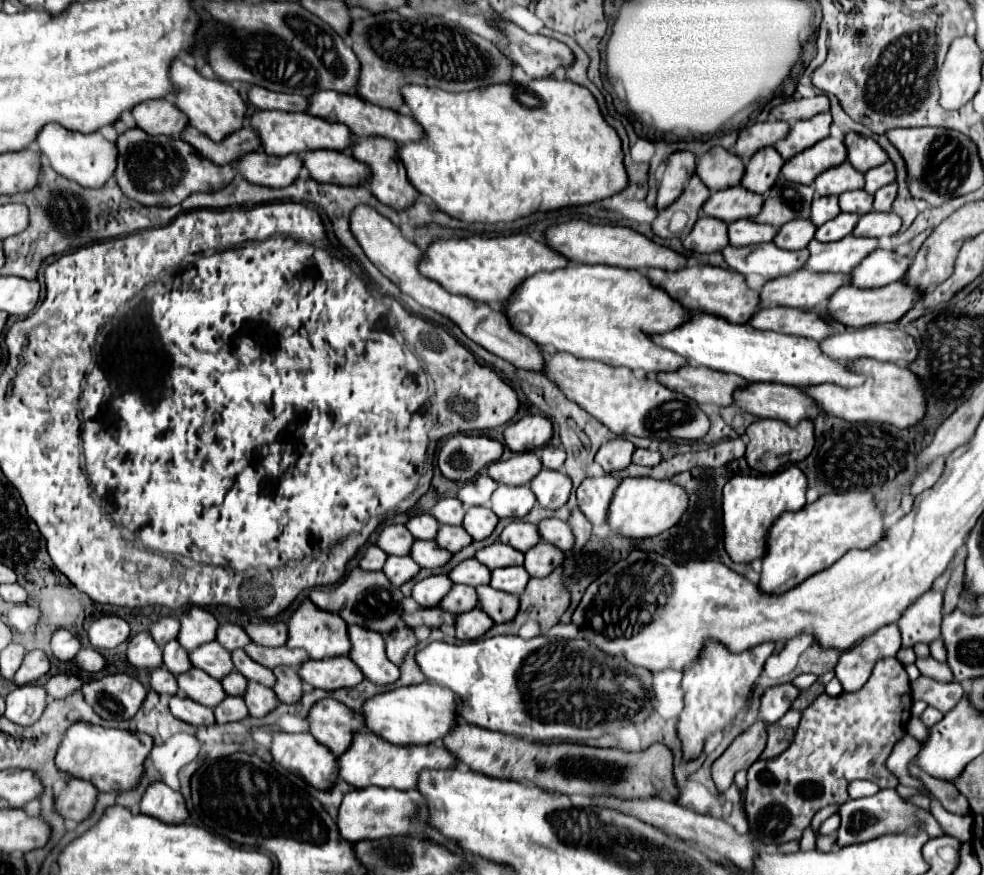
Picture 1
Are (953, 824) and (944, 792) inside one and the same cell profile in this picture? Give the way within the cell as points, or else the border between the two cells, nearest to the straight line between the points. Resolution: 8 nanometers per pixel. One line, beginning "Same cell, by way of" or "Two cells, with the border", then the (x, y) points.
Two cells, with the border (926, 793), (931, 793), (938, 801), (940, 801), (941, 806), (945, 807), (948, 811), (951, 811), (956, 815), (967, 815)

